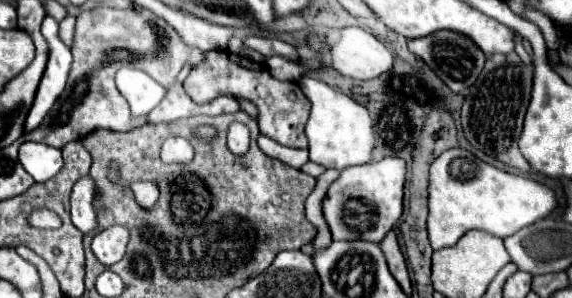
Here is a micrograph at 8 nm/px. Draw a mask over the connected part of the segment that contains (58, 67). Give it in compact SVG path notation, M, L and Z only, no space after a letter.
M49 16L49 20L43 20L43 24L41 24L41 34L45 36L45 40L49 44L49 60L47 60L43 78L39 82L37 94L35 94L35 102L27 116L25 132L31 132L33 128L37 128L41 124L45 114L51 110L53 102L63 92L65 82L67 82L67 72L71 68L71 50L59 38L59 22Z

